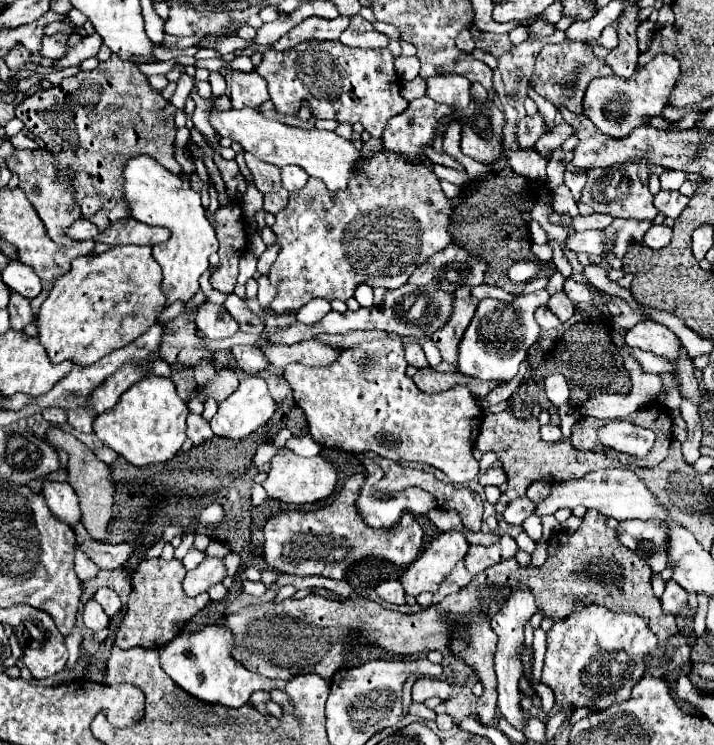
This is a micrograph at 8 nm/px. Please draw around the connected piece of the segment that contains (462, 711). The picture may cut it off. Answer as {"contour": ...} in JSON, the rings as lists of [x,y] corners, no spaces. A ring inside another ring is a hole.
{"contour":[[[463,694],[452,696],[447,702],[443,702],[441,706],[437,706],[437,714],[449,714],[453,718],[453,724],[457,724],[457,726],[467,716],[477,718],[477,714],[471,708],[471,700]]]}

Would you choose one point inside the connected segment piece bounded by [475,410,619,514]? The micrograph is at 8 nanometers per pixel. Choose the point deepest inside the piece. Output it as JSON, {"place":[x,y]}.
{"place":[525,457]}

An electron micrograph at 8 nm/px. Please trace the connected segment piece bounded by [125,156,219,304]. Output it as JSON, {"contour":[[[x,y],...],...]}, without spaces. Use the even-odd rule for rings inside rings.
{"contour":[[[137,156],[131,158],[125,168],[125,198],[135,220],[171,230],[171,238],[165,244],[153,246],[153,258],[163,268],[163,290],[167,302],[187,302],[199,290],[199,276],[209,268],[209,254],[219,248],[215,230],[205,218],[201,196],[191,190],[187,178],[171,174],[149,156]]]}

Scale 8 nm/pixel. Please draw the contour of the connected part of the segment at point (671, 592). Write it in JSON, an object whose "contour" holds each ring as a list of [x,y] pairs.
{"contour":[[[669,580],[667,588],[665,588],[663,596],[661,596],[663,610],[669,612],[669,614],[673,614],[673,616],[679,616],[683,612],[683,608],[687,606],[687,602],[689,602],[689,594],[677,582]]]}

